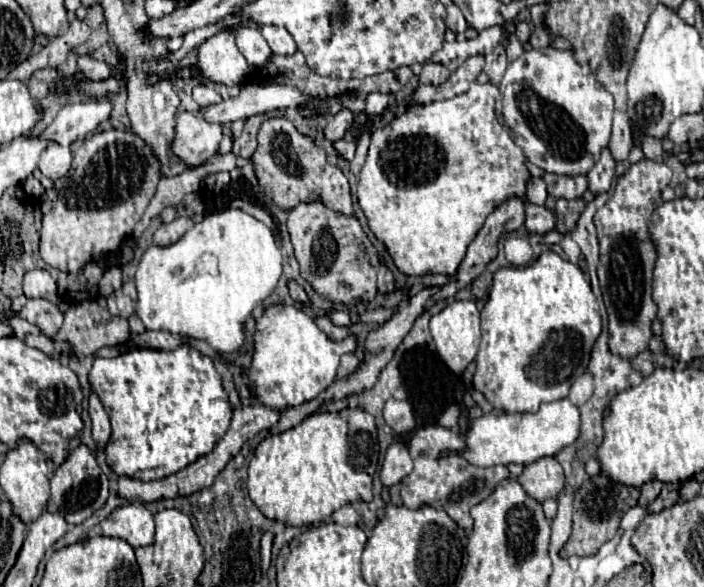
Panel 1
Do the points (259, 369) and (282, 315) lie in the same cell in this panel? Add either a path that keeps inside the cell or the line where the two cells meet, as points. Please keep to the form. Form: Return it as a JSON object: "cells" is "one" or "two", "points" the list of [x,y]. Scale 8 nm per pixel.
{"cells":"one","points":[[278,343]]}

